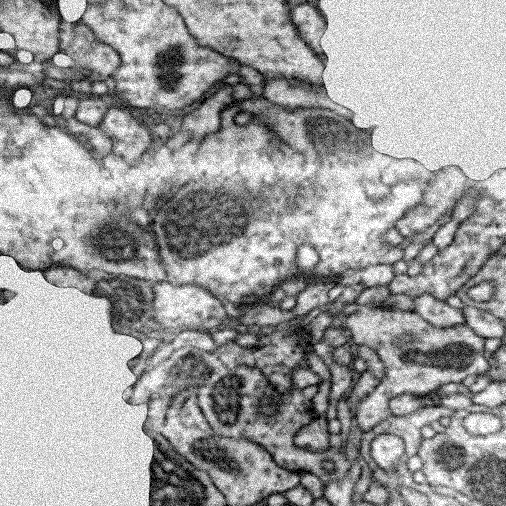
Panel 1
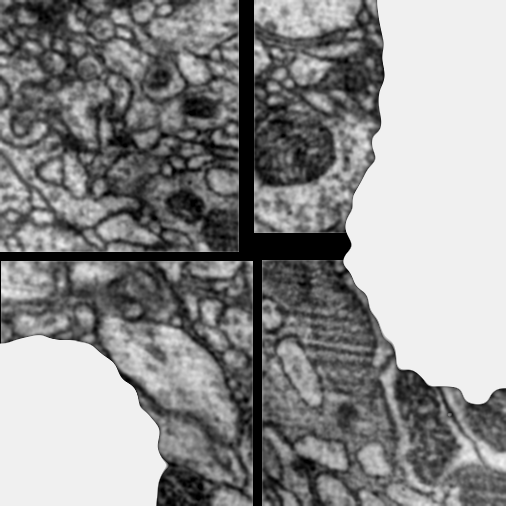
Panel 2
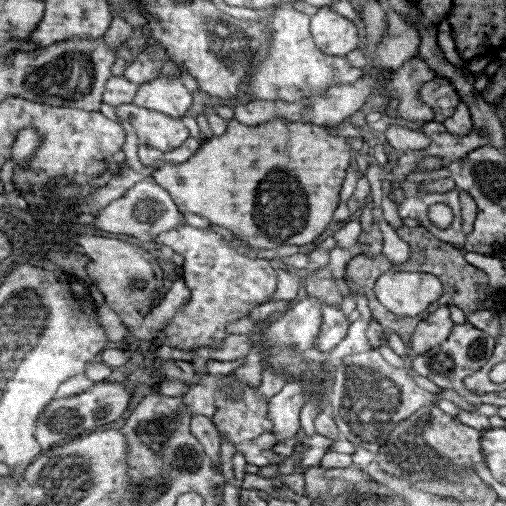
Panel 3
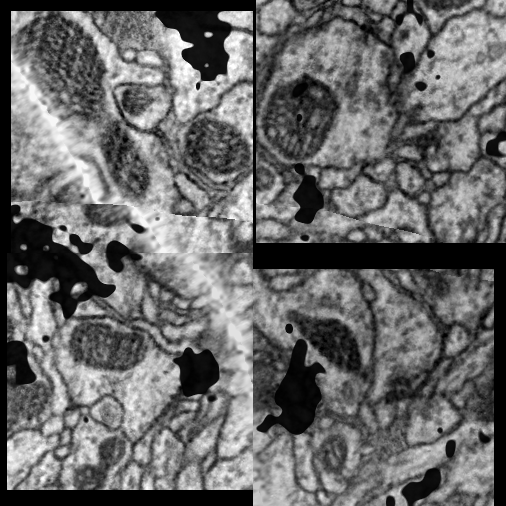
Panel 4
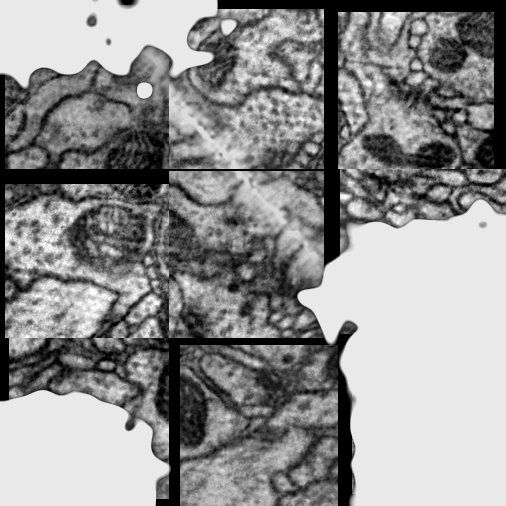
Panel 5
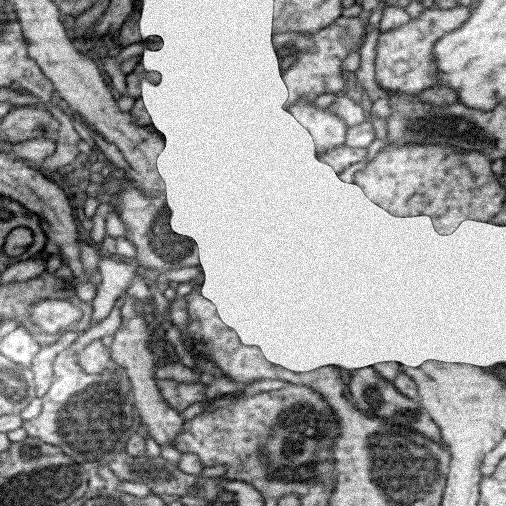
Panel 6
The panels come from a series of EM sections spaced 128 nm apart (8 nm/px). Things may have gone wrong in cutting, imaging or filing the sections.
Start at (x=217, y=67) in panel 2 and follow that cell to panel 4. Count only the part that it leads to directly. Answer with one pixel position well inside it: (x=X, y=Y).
(x=130, y=476)

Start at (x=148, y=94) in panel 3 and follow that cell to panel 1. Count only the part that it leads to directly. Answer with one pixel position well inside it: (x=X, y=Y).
(x=162, y=67)

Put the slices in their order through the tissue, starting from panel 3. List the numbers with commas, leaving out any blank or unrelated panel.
3, 6, 4, 5, 1, 2

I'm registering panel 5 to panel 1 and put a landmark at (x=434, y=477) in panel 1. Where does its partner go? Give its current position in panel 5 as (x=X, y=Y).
(x=430, y=28)

